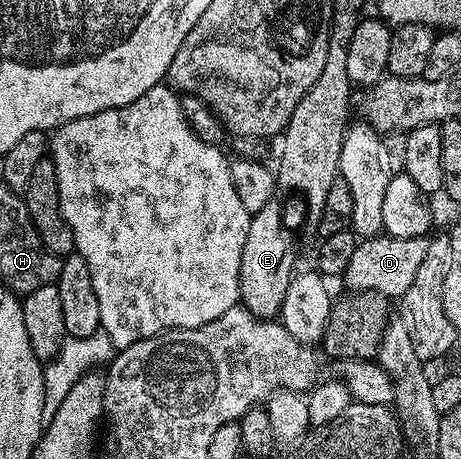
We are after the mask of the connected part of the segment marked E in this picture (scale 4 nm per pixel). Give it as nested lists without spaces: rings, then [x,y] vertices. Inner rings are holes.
[[[276,203],[266,205],[252,214],[250,231],[246,235],[246,247],[242,247],[242,267],[240,268],[239,304],[253,316],[261,319],[279,318],[280,308],[286,299],[296,265],[296,245],[292,233],[280,218]]]

